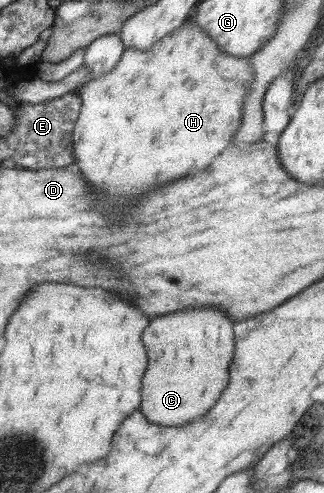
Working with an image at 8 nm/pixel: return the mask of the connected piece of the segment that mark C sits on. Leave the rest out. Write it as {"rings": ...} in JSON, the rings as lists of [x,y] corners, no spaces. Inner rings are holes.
{"rings":[[[188,307],[149,320],[141,334],[147,367],[139,389],[139,410],[148,422],[180,427],[212,409],[229,381],[228,364],[234,354],[232,324],[224,311],[214,307]]]}

